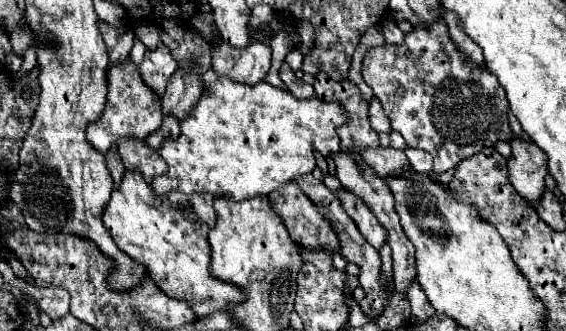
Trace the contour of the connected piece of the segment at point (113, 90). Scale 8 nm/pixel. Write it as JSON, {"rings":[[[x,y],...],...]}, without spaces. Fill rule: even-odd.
{"rings":[[[128,60],[122,66],[114,66],[108,72],[108,102],[98,122],[92,122],[86,128],[88,144],[98,150],[100,154],[106,154],[114,144],[118,144],[120,138],[126,136],[138,136],[138,140],[144,140],[148,134],[156,132],[162,122],[160,112],[160,98],[142,82],[138,68]]]}

